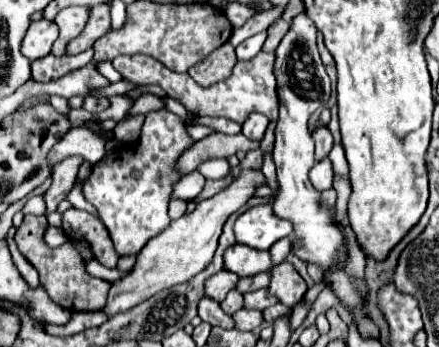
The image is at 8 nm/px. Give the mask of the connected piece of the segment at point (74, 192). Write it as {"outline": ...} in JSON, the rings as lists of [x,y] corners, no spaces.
{"outline":[[[77,179],[77,183],[73,185],[73,189],[71,189],[71,193],[67,195],[67,201],[73,205],[73,207],[79,207],[79,209],[85,209],[85,211],[89,211],[89,213],[93,213],[93,215],[97,215],[95,213],[95,207],[91,207],[89,203],[87,203],[87,199],[83,197],[83,193],[81,193],[81,187],[83,187],[83,179]]]}

